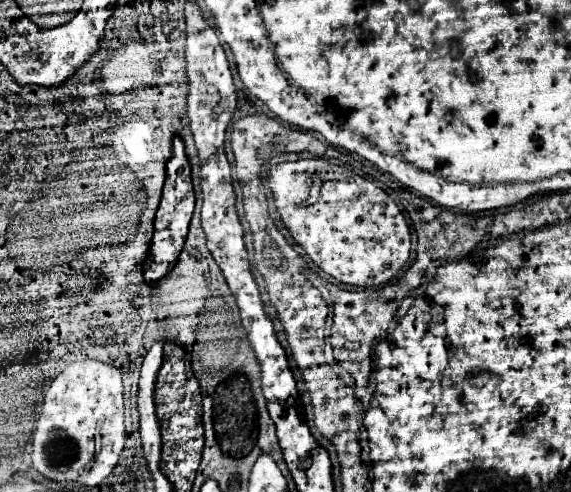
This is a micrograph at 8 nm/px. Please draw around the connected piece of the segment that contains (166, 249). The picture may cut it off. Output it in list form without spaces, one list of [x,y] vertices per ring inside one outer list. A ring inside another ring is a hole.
[[[174,137],[174,157],[168,161],[164,193],[162,193],[162,201],[160,201],[156,221],[154,221],[154,239],[152,239],[152,245],[148,251],[152,255],[152,261],[148,261],[144,267],[146,283],[152,285],[152,283],[160,281],[176,265],[178,255],[184,245],[184,239],[186,239],[186,233],[188,233],[188,223],[190,223],[192,211],[194,211],[194,189],[192,189],[192,179],[190,179],[190,163],[184,153],[182,139]]]

